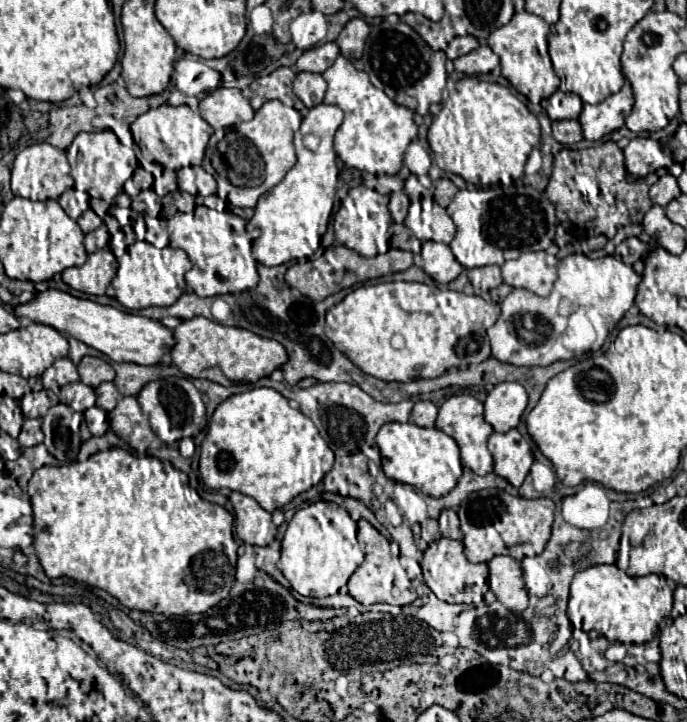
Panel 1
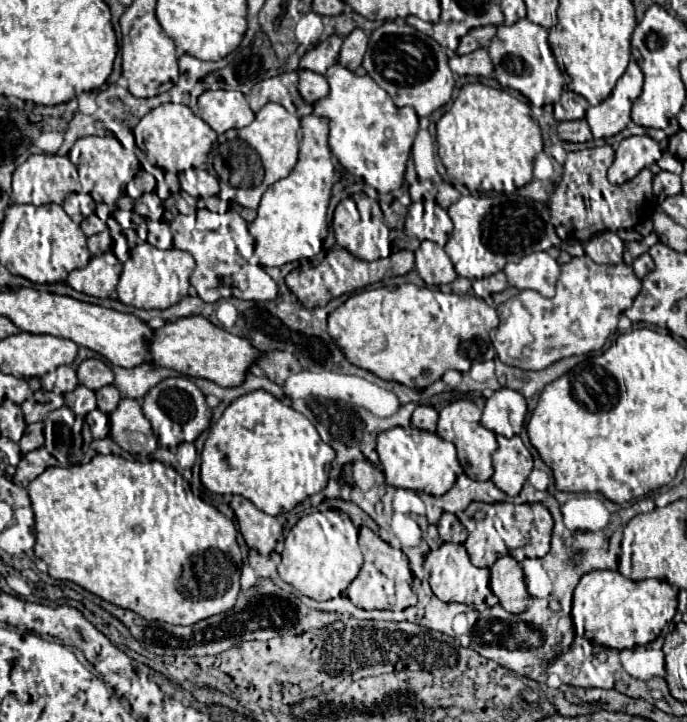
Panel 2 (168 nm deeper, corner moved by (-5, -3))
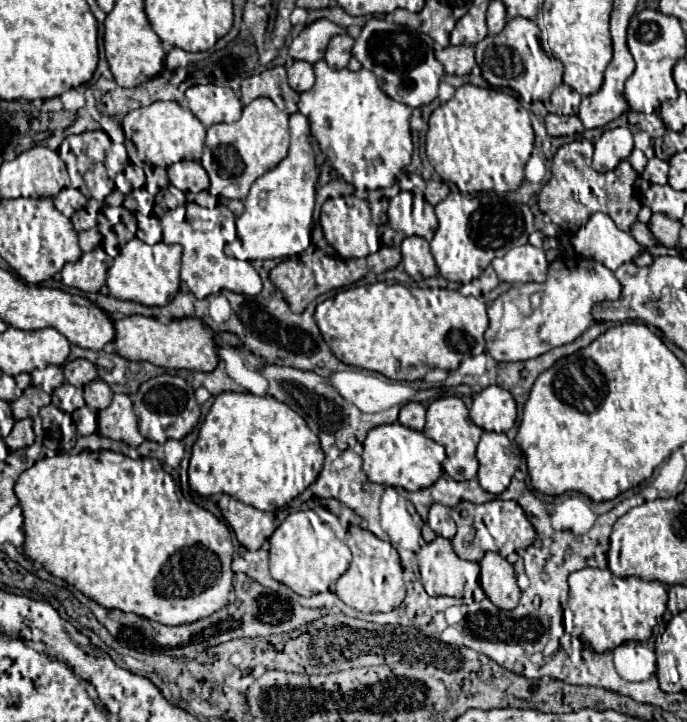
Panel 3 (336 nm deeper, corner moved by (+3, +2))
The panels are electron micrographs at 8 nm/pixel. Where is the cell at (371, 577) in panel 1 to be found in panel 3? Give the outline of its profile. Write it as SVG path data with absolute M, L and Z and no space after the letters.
M349 526L345 542L353 552L353 560L347 572L337 580L335 594L347 606L361 612L391 612L393 608L397 608L405 598L403 568L397 550L389 542L379 540L369 530L363 530L361 526Z

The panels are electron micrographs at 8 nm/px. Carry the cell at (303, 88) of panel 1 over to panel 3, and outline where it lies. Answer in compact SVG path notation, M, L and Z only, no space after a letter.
M299 60L289 62L287 74L289 74L289 86L299 94L307 92L315 84L315 72L309 62L299 62Z

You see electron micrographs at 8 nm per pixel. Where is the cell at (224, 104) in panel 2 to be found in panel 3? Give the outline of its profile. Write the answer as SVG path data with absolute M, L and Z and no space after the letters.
M205 84L191 86L185 92L187 108L205 124L213 126L219 122L237 122L241 118L243 104L231 88Z

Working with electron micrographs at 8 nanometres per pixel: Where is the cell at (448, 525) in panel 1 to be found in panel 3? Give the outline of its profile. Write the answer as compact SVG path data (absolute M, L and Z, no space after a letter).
M433 504L431 510L429 510L429 518L427 518L427 524L431 526L431 530L437 534L437 536L443 536L443 538L453 538L455 532L457 532L457 526L453 524L451 516L449 516L449 508L443 506L443 504Z

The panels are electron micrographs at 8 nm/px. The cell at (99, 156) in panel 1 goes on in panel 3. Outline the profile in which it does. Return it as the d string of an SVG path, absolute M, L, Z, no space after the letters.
M103 130L67 136L57 152L61 160L67 164L67 172L73 188L81 190L87 198L95 198L95 200L103 200L115 190L115 176L122 172L129 162L124 144L113 143Z

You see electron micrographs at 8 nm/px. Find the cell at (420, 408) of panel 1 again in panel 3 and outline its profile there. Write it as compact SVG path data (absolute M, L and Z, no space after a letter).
M407 402L399 412L399 422L413 430L423 430L425 426L425 408L419 402Z

